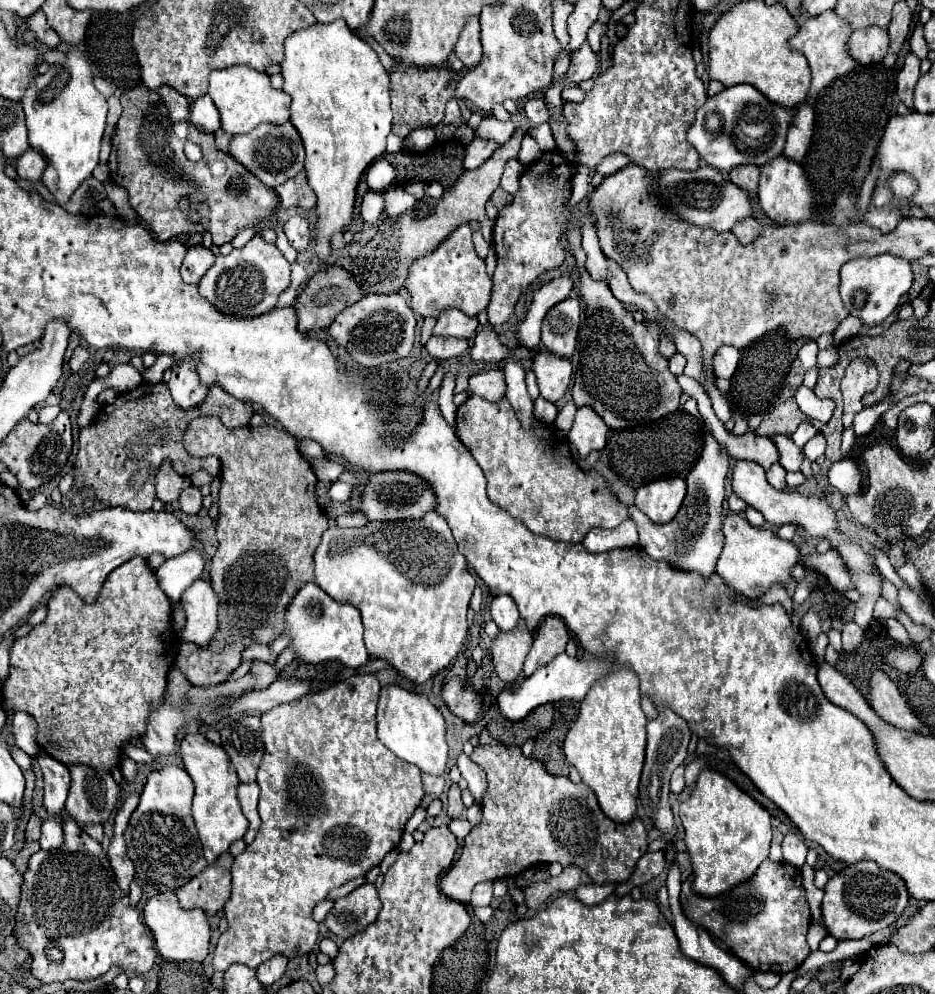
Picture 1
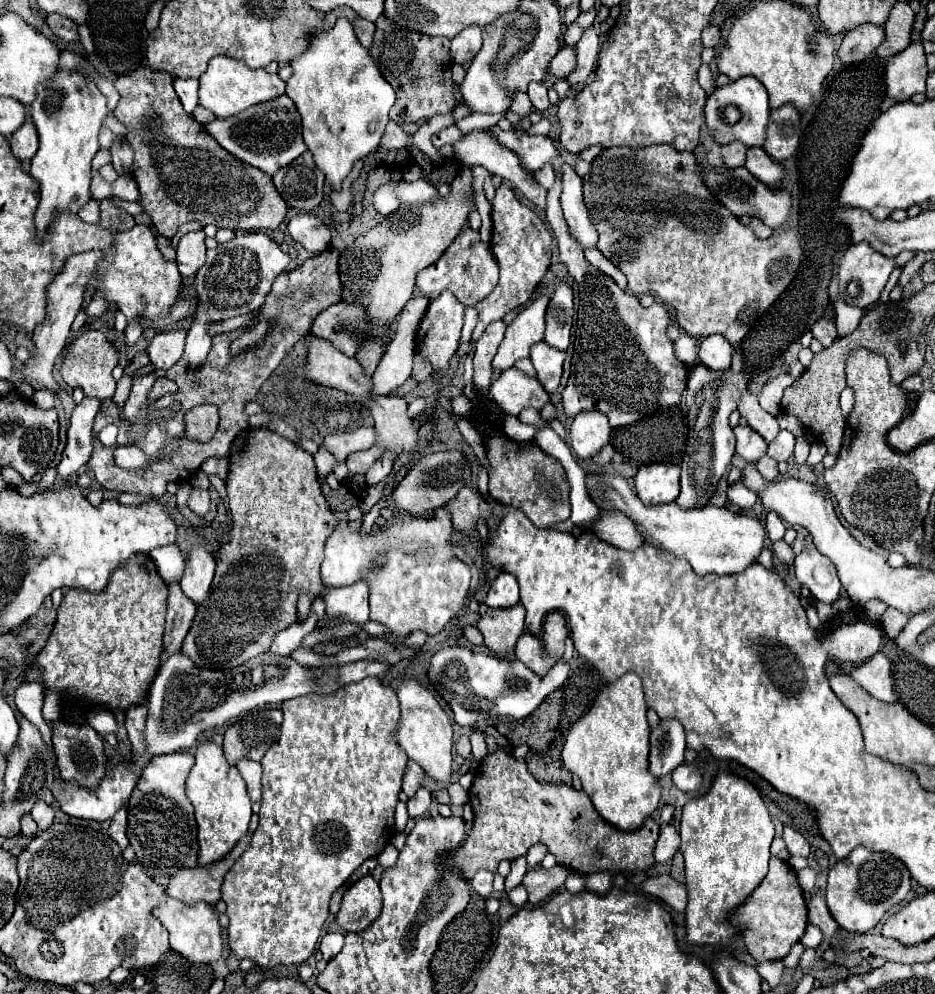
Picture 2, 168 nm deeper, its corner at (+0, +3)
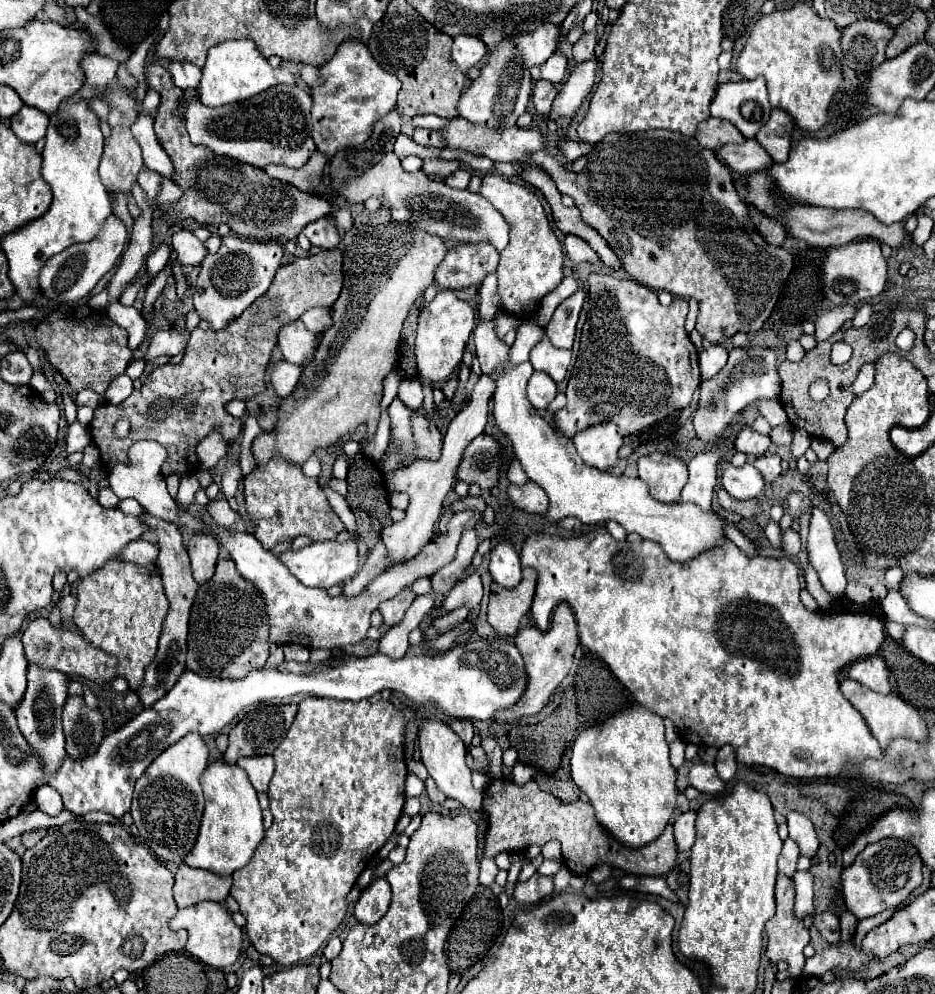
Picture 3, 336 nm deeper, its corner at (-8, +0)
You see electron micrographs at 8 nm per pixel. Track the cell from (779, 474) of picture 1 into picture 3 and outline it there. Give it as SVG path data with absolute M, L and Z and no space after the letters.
M765 454L753 460L753 466L761 472L765 482L773 482L783 470L781 470L781 458L777 454Z

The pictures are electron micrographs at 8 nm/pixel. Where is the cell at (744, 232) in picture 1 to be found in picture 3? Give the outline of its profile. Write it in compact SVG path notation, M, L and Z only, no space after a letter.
M749 208L749 216L751 222L755 224L755 228L759 230L759 234L773 246L783 246L783 240L787 238L787 232L783 226L779 226L779 222L775 222L773 218L769 218L767 214L759 212L757 208Z

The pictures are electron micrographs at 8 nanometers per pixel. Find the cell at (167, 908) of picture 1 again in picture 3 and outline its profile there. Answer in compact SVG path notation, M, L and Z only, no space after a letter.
M199 902L189 908L179 910L177 916L171 920L171 928L189 930L189 940L187 940L185 950L197 960L201 960L203 964L209 964L213 968L227 968L227 966L233 966L235 960L239 958L241 944L243 944L243 932L233 922L231 912L219 902Z

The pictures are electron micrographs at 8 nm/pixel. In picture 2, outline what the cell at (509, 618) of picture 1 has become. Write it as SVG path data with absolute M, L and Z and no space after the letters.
M507 573L497 575L497 579L493 581L493 585L485 597L485 605L493 607L493 609L509 609L509 607L515 607L517 603L519 603L517 579Z

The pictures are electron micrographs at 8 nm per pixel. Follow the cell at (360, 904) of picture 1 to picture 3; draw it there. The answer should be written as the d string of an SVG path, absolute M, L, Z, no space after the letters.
M387 878L373 880L359 896L355 904L355 918L365 924L377 924L391 902L391 888L387 886Z

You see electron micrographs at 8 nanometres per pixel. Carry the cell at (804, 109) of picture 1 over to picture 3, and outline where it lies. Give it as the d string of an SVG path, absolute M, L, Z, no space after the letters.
M771 110L769 122L761 126L761 130L755 134L755 140L775 162L785 162L791 150L791 132L793 120L789 114L783 110Z

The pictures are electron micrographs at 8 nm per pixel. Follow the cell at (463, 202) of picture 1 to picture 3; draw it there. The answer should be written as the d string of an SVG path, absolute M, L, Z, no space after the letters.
M391 220L385 226L359 226L349 228L343 238L343 290L333 304L333 326L323 332L317 356L303 368L299 384L295 390L281 400L277 410L277 424L271 432L263 432L253 440L251 452L257 466L265 466L271 458L281 456L291 464L303 466L305 460L317 450L327 448L339 442L343 436L351 434L359 424L369 426L369 438L375 434L379 416L381 416L381 382L395 368L397 362L397 346L401 326L405 322L405 312L409 314L413 302L425 288L433 282L433 272L439 262L445 258L447 246L441 238L431 234L419 234L419 230L411 230L403 226L403 222Z

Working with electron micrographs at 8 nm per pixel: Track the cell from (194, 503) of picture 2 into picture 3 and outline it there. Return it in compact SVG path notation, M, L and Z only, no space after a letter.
M215 498L215 500L211 500L207 510L209 510L209 514L211 514L211 518L215 520L217 526L223 526L223 528L227 528L227 530L233 528L237 514L231 510L231 506L229 506L229 502L227 502L225 498Z

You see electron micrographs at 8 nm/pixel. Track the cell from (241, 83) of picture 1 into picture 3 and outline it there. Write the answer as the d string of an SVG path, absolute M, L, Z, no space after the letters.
M231 40L231 42L221 42L213 46L207 54L207 62L203 66L203 76L199 82L199 100L205 106L223 106L231 102L241 102L243 98L251 98L271 86L277 86L279 82L291 84L295 82L295 76L277 66L273 68L257 50L253 40Z

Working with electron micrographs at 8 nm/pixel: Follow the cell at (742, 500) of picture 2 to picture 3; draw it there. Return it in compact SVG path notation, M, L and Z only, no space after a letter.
M723 460L721 464L721 484L723 488L737 500L751 500L751 498L761 498L763 496L763 476L759 470L755 470L753 464L745 462L743 466L735 468L731 462Z

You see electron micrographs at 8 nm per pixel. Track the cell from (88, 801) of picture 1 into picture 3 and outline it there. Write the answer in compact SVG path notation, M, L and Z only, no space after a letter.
M69 696L63 708L63 730L65 730L65 750L73 758L83 758L99 746L105 726L103 716L97 708L89 708L83 696Z

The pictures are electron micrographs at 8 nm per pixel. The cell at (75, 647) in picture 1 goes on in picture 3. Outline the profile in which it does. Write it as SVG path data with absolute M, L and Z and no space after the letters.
M109 560L99 570L95 570L93 574L85 576L79 582L77 598L79 598L79 602L77 602L77 608L73 614L77 628L83 632L87 642L91 642L93 646L99 646L101 650L107 650L109 654L115 654L119 658L119 676L125 676L129 682L129 688L137 690L139 682L143 678L143 670L151 664L151 658L155 656L159 634L161 634L161 624L167 614L167 598L163 592L163 582L161 582L157 566L151 564L147 568L141 568L131 562Z

